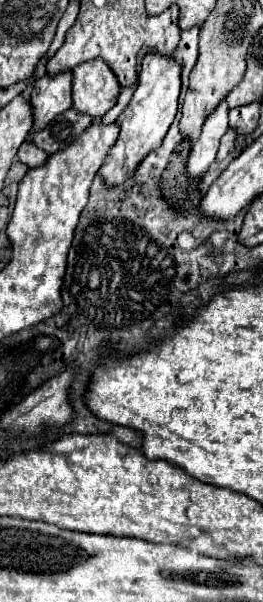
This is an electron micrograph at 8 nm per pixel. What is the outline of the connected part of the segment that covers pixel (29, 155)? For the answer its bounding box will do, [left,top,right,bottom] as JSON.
[18,141,48,169]

